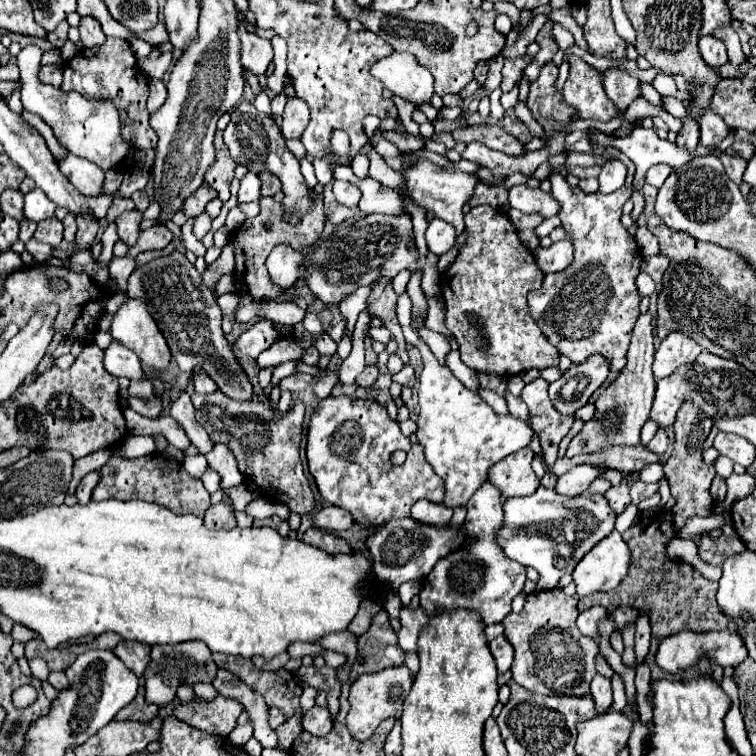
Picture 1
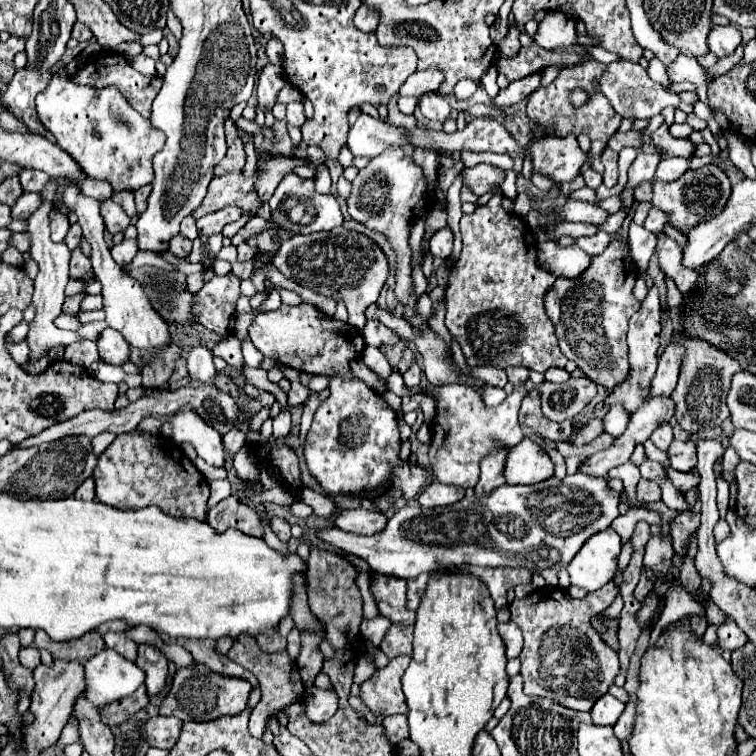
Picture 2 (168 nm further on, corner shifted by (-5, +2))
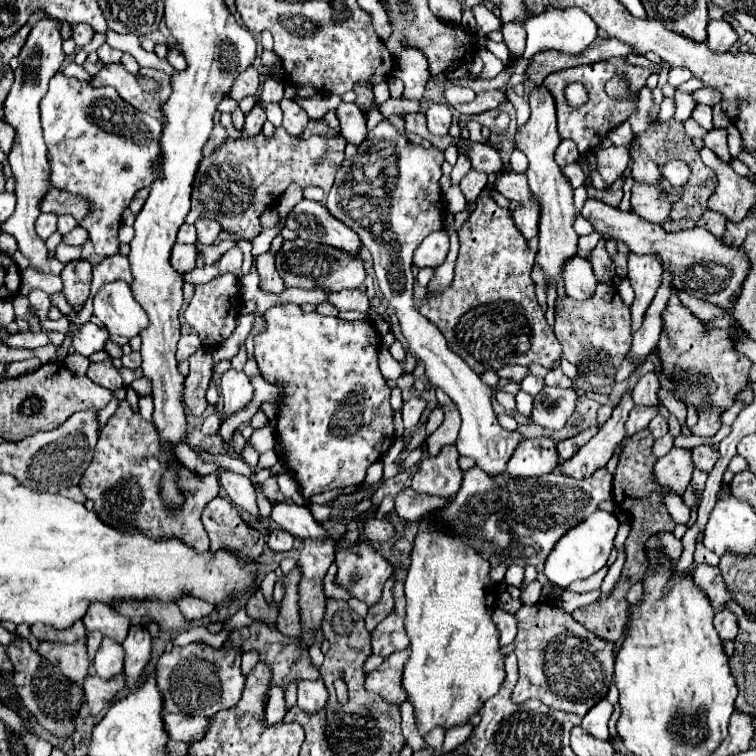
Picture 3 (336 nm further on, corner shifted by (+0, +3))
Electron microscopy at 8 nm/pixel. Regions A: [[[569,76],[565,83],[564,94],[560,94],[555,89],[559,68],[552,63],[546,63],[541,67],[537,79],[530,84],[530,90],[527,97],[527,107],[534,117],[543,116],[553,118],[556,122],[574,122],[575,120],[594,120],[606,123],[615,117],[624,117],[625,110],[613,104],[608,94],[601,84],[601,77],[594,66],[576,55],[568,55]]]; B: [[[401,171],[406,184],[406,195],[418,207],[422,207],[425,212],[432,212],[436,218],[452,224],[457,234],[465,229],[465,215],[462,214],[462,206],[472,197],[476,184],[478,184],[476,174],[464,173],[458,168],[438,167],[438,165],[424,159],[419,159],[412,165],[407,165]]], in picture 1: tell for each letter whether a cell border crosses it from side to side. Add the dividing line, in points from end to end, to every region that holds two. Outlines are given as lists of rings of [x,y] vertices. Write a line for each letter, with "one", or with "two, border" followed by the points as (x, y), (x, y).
A: two, border (564, 94), (564, 100), (575, 111), (578, 118)
B: one

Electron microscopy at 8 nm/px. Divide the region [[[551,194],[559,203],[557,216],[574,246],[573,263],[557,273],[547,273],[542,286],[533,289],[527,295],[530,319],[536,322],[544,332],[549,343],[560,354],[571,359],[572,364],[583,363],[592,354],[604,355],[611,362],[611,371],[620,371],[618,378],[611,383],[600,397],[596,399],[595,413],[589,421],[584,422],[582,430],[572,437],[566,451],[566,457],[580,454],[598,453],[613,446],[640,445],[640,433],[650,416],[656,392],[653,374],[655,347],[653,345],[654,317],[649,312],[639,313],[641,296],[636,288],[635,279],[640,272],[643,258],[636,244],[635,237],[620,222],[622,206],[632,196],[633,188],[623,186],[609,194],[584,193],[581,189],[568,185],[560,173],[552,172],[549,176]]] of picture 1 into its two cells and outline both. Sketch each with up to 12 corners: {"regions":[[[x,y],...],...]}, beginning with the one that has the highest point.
{"regions":[[[549,176],[573,263],[527,295],[572,364],[626,366],[643,258],[633,188]],[[638,316],[627,362],[566,457],[640,445],[656,392],[654,317]]]}

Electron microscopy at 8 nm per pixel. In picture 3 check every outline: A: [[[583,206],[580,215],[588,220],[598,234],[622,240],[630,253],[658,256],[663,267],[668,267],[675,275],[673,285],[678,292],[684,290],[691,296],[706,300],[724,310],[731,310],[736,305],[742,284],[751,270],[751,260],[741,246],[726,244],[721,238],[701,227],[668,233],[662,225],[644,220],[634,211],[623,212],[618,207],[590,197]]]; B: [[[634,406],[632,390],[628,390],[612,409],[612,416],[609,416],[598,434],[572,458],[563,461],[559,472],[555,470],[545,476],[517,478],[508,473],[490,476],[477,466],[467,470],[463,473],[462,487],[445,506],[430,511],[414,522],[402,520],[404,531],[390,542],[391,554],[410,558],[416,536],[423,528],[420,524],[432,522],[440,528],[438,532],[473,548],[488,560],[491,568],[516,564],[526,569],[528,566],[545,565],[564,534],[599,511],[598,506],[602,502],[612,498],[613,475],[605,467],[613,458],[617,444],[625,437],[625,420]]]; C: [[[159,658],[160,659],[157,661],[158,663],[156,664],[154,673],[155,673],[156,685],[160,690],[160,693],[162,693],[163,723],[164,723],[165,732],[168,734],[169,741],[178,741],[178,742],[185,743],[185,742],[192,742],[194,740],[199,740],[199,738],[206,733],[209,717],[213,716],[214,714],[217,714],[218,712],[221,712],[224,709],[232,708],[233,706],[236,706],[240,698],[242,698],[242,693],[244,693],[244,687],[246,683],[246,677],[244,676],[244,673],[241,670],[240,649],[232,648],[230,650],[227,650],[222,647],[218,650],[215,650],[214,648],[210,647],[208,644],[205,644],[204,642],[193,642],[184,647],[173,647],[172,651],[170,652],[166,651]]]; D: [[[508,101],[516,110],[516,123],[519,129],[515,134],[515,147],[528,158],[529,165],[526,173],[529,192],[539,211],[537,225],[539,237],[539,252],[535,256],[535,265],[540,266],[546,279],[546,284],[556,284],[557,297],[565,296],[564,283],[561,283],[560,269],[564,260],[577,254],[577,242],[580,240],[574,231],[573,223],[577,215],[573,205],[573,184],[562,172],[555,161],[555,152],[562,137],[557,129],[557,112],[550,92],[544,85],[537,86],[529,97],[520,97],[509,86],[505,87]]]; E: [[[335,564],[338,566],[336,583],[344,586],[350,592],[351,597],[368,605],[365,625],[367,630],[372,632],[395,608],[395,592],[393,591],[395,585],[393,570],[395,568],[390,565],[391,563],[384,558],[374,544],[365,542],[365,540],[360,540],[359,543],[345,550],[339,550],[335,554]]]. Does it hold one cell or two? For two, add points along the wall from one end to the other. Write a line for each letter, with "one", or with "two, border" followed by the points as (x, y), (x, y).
A: one
B: two, border (604, 467), (599, 467), (589, 475), (581, 478), (560, 472)
C: two, border (163, 713), (178, 712), (208, 718)
D: two, border (527, 98), (530, 115), (527, 122), (519, 129)
E: two, border (393, 578), (391, 577), (383, 585), (380, 599), (369, 607)

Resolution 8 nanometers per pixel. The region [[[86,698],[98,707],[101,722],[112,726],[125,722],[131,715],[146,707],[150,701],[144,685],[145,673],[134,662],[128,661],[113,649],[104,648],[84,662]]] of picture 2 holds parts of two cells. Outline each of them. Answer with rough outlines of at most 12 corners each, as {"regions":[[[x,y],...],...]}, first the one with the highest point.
{"regions":[[[113,649],[84,662],[98,709],[134,693],[145,673]],[[144,684],[99,710],[101,722],[125,722],[150,701]]]}

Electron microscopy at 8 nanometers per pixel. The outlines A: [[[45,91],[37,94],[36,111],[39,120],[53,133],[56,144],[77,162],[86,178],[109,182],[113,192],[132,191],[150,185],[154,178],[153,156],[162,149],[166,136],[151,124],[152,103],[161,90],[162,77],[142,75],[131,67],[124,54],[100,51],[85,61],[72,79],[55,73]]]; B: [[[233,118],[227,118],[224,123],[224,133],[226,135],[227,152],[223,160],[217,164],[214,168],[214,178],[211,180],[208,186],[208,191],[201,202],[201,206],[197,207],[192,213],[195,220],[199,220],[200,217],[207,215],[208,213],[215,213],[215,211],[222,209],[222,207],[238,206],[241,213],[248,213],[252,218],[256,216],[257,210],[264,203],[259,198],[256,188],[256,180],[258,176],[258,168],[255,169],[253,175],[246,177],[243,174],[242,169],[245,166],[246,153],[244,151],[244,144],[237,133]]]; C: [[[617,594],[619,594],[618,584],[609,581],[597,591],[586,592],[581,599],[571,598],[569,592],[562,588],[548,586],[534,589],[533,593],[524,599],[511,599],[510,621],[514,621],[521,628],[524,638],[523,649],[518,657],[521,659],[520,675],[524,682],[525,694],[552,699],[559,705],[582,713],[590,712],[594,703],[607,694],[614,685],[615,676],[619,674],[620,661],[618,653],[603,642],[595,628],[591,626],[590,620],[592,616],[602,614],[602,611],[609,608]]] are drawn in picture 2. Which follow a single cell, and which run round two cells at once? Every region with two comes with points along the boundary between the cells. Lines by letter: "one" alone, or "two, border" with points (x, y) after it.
A: two, border (72, 79), (74, 82), (94, 88), (114, 86), (138, 112), (149, 118)
B: two, border (241, 170), (228, 171), (214, 176)
C: one

